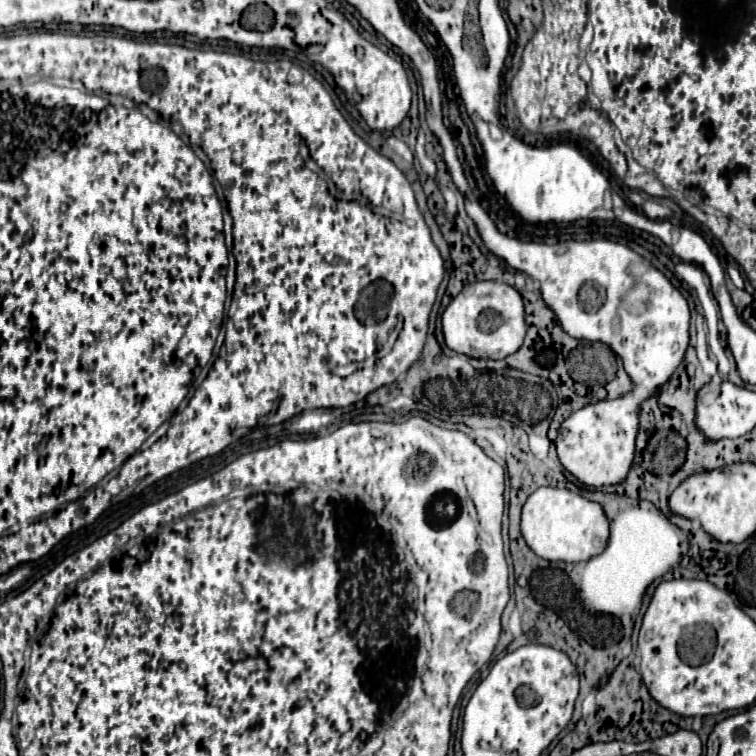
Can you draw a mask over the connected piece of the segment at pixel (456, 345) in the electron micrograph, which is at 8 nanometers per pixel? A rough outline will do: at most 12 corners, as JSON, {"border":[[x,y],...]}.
{"border":[[466,284],[444,310],[446,346],[502,360],[524,342],[522,296]]}

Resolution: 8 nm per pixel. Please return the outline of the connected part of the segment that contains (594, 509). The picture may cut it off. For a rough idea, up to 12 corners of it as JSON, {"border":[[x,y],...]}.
{"border":[[538,488],[522,536],[546,560],[604,552],[604,508],[566,488]]}

